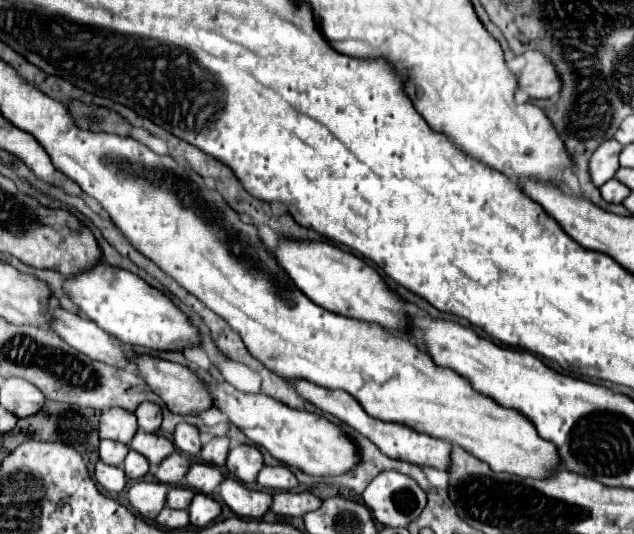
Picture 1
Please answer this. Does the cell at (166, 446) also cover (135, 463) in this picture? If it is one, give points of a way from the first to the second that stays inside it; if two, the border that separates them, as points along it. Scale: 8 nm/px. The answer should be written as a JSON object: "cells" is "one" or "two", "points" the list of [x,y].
{"cells":"two","points":[[131,449],[135,450],[136,452],[139,452],[140,454],[142,454],[142,456],[145,456],[148,459],[148,462],[150,463],[151,469]]}

